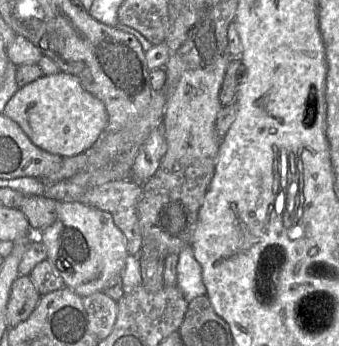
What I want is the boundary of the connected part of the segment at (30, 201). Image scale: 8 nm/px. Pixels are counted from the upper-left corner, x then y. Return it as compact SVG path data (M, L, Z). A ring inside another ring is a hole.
M25 195L19 210L21 210L33 232L41 232L52 225L57 218L57 201L43 197Z

